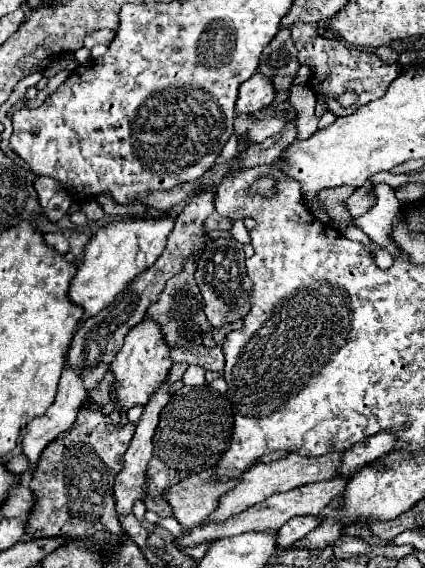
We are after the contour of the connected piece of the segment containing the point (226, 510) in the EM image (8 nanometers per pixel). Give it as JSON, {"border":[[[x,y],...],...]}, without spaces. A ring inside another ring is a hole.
{"border":[[[288,453],[284,459],[280,461],[272,461],[272,463],[256,463],[250,471],[244,473],[244,477],[238,481],[238,485],[226,493],[222,493],[222,497],[218,497],[218,507],[202,521],[202,525],[208,523],[222,523],[258,503],[262,503],[264,499],[276,495],[276,493],[286,493],[298,485],[306,485],[306,483],[314,483],[314,481],[328,481],[330,477],[338,475],[338,455],[340,453],[332,453],[326,457],[298,457],[298,453]]]}

